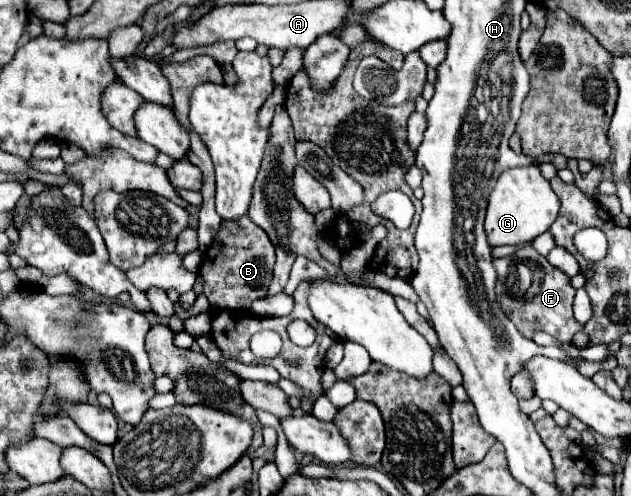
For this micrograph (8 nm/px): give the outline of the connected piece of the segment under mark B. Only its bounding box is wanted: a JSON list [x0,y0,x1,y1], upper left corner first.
[198,216,276,310]

